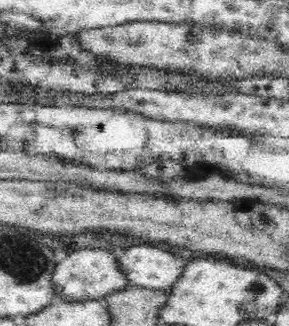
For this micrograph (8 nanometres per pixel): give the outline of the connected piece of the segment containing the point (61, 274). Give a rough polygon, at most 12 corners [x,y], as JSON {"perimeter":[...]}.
{"perimeter":[[69,250],[52,275],[54,300],[102,300],[127,277],[118,254]]}

